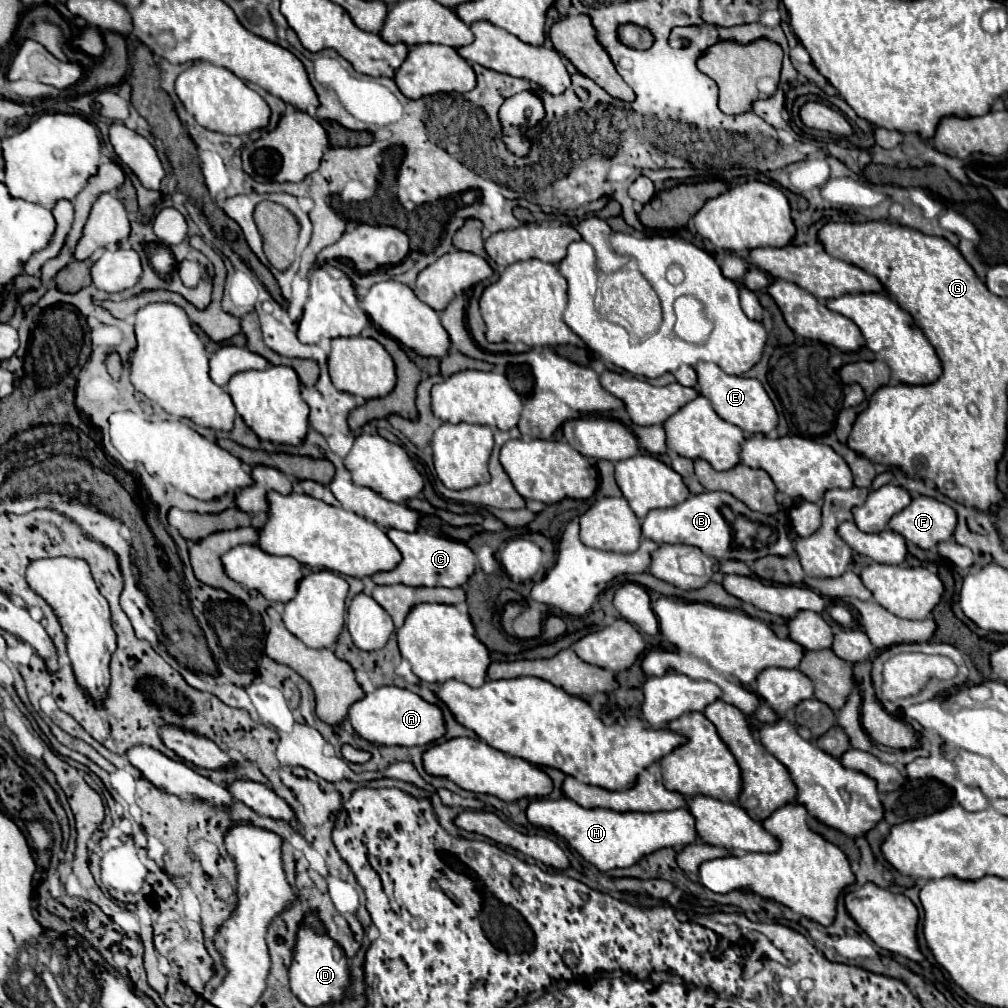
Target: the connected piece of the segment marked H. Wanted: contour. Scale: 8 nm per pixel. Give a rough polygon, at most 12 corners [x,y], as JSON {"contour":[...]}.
{"contour":[[536,799],[528,821],[550,827],[600,871],[696,841],[674,811],[584,809]]}

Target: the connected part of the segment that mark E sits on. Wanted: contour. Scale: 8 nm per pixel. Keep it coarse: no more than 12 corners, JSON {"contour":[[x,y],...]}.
{"contour":[[700,361],[698,391],[724,421],[768,435],[778,413],[750,377]]}

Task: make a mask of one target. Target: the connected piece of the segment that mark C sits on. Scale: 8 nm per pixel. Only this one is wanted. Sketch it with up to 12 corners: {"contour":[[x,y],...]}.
{"contour":[[388,529],[402,563],[376,585],[464,587],[476,555],[460,541]]}

